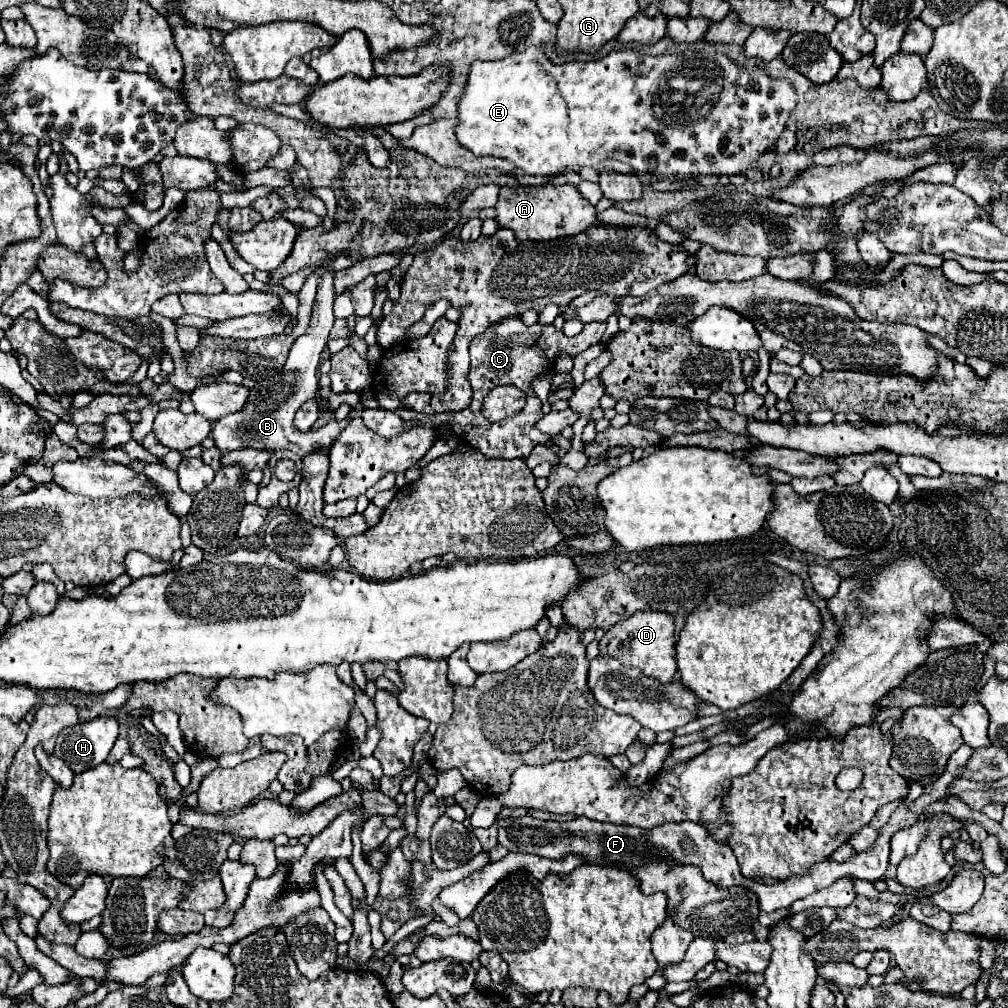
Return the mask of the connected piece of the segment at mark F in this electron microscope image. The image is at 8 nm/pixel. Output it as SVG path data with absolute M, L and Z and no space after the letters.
M533 816L507 818L497 820L499 824L499 844L509 852L537 854L545 858L563 860L569 854L583 856L589 864L599 866L623 866L629 870L643 868L651 862L667 862L669 866L697 866L703 876L717 884L719 888L731 888L737 884L745 884L743 874L739 872L739 864L735 854L727 844L717 844L709 832L695 822L665 822L651 830L643 830L629 824L609 824L591 820L587 816L579 816L571 822L553 822L553 820L537 820Z

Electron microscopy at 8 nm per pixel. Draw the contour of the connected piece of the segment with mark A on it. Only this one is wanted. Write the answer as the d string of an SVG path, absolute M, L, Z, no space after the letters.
M571 184L567 186L536 186L528 188L513 189L508 186L501 187L499 194L499 202L495 205L496 220L499 228L511 228L517 236L519 242L523 240L533 240L533 242L547 242L547 240L557 240L557 238L565 238L565 236L573 236L573 234L581 234L585 232L589 226L597 224L597 212L595 206L591 206L577 188L573 188Z

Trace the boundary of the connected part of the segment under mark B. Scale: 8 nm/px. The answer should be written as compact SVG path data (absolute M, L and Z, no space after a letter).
M329 270L325 274L325 278L321 280L319 288L317 288L317 298L315 298L315 308L311 314L311 324L307 328L307 332L303 336L299 336L291 350L289 350L289 358L279 374L279 378L271 380L271 382L257 382L255 388L251 388L247 404L239 410L239 412L231 412L227 416L223 416L221 420L215 422L213 426L213 438L215 438L215 446L219 450L241 450L241 448L257 448L257 450L267 450L267 452L277 452L277 450L291 450L297 456L305 456L307 452L311 452L311 448L315 448L315 444L323 444L323 448L329 450L329 446L333 444L333 440L339 436L339 432L353 420L357 418L357 410L353 408L347 418L343 418L343 422L329 422L327 426L313 430L313 432L299 432L293 426L293 416L295 410L315 398L317 394L317 368L319 368L319 356L329 340L329 332L333 326L333 300L335 300L335 292L333 292L333 270Z

